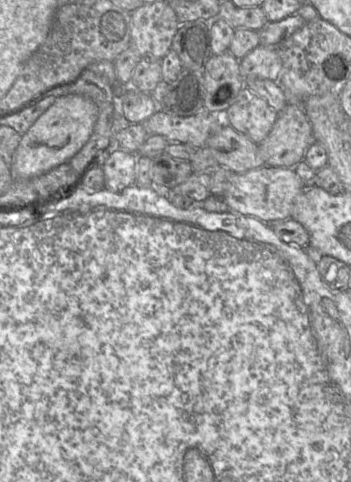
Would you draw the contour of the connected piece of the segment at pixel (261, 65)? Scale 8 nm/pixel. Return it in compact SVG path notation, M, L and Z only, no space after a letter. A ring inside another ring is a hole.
M258 45L240 59L240 75L243 79L256 77L277 81L282 72L282 60L278 47Z

